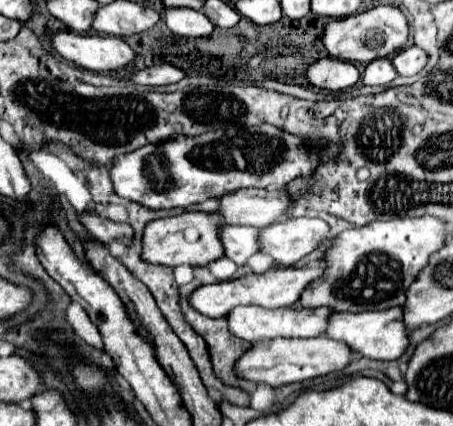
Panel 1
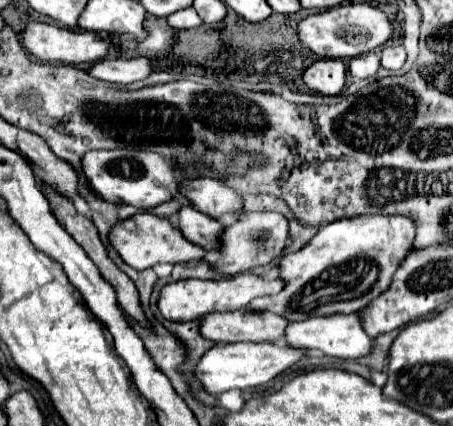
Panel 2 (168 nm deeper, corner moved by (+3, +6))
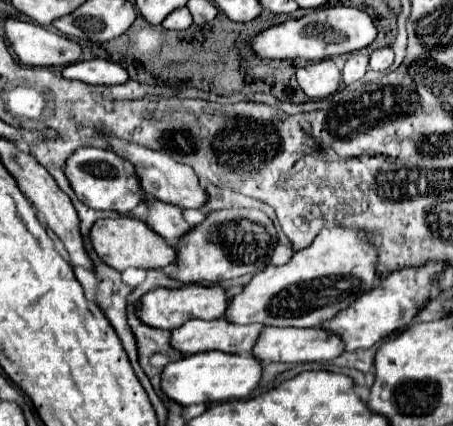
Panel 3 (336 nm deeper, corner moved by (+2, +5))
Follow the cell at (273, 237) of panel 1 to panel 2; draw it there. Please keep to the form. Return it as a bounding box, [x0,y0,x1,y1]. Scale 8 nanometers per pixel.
[210,212,288,276]

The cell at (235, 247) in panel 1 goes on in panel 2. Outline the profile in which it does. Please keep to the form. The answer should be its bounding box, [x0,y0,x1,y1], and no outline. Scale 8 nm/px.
[176,206,224,250]

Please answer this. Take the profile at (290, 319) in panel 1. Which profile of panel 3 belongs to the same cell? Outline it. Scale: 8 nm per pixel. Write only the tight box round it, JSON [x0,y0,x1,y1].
[171,319,265,355]

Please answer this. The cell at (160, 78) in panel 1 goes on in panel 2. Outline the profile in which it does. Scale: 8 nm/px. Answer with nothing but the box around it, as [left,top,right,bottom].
[86,58,152,84]

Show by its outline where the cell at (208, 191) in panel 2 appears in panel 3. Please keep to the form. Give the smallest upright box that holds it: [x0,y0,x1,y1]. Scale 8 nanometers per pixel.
[109,139,209,209]

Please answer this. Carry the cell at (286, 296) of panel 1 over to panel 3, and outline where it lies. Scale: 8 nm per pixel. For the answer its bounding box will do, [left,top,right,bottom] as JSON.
[139,285,233,329]

